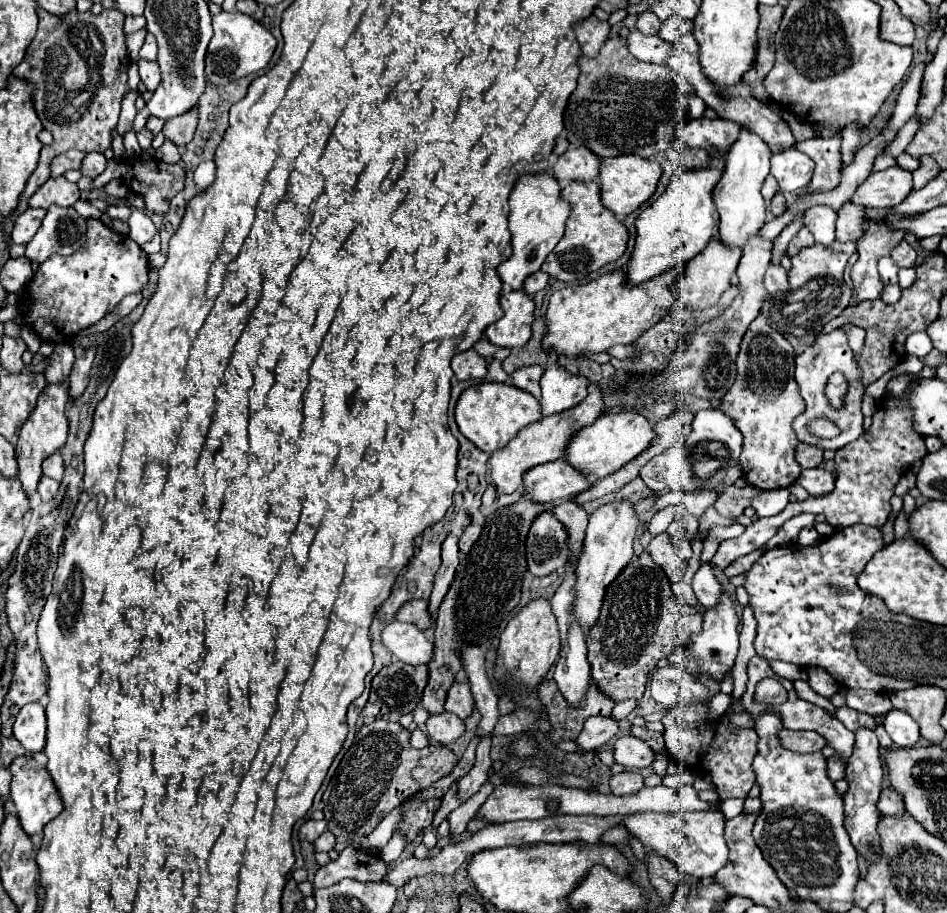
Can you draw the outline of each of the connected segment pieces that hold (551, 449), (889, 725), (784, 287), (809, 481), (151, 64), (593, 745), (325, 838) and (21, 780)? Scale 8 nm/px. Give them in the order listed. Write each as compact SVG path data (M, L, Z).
M595 383L589 385L587 389L587 397L575 405L573 409L561 411L557 415L549 415L543 417L541 421L535 421L533 425L527 425L525 429L521 429L517 433L517 437L501 451L495 451L489 459L489 467L491 467L491 481L497 485L499 493L513 493L523 485L523 473L529 471L531 467L537 467L541 463L549 463L555 459L563 457L563 449L567 445L567 441L573 437L573 433L577 433L581 427L593 423L597 417L601 417L605 413L605 401L603 401L603 389Z
M897 709L889 711L885 715L883 727L899 749L901 747L913 747L919 741L919 725L905 711L897 711Z
M771 265L765 273L765 287L771 295L777 293L789 293L789 281L787 281L787 273L783 267L775 267Z
M815 467L815 469L803 469L801 471L801 477L797 479L799 485L803 485L809 495L825 495L825 493L831 493L833 487L835 487L835 473L833 471L827 471L823 467Z
M137 59L135 61L138 67L138 73L141 75L141 81L147 85L149 91L155 91L159 81L161 81L161 71L157 67L157 61L145 61L145 59Z
M589 717L585 721L581 735L577 737L577 745L583 751L595 751L601 745L605 745L611 737L615 737L617 731L619 725L613 717Z
M325 831L317 841L315 841L315 847L317 851L331 851L337 843L337 837L331 833L331 831Z
M19 755L13 759L11 767L11 799L17 807L17 815L19 815L19 821L23 825L23 829L29 833L29 835L35 835L35 833L41 833L43 827L57 815L61 813L63 809L63 803L61 803L61 797L57 795L57 789L51 781L51 775L47 773L47 769L43 765L39 765L31 755Z

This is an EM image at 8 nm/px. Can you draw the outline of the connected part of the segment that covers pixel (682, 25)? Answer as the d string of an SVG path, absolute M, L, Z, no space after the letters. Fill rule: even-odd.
M673 15L673 17L669 17L661 23L661 29L659 29L657 35L661 39L669 41L669 43L675 43L681 35L691 33L691 31L693 31L693 21L687 21L687 19L681 19L681 17Z

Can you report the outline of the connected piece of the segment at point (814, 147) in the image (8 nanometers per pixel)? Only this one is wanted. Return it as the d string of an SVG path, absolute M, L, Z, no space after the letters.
M813 137L805 141L797 141L793 145L797 151L803 151L815 161L815 171L809 183L809 191L821 193L821 191L829 191L839 185L839 177L841 177L839 143L841 143L839 137L831 137L831 139Z

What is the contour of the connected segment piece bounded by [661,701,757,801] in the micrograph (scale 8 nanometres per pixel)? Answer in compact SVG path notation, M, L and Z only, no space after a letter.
M689 703L677 707L677 711L667 711L661 719L665 727L665 745L671 757L681 763L695 767L701 773L709 773L721 801L731 797L745 799L749 789L755 785L755 775L751 761L757 755L757 733L745 729L733 729L725 719L709 719L709 703Z

